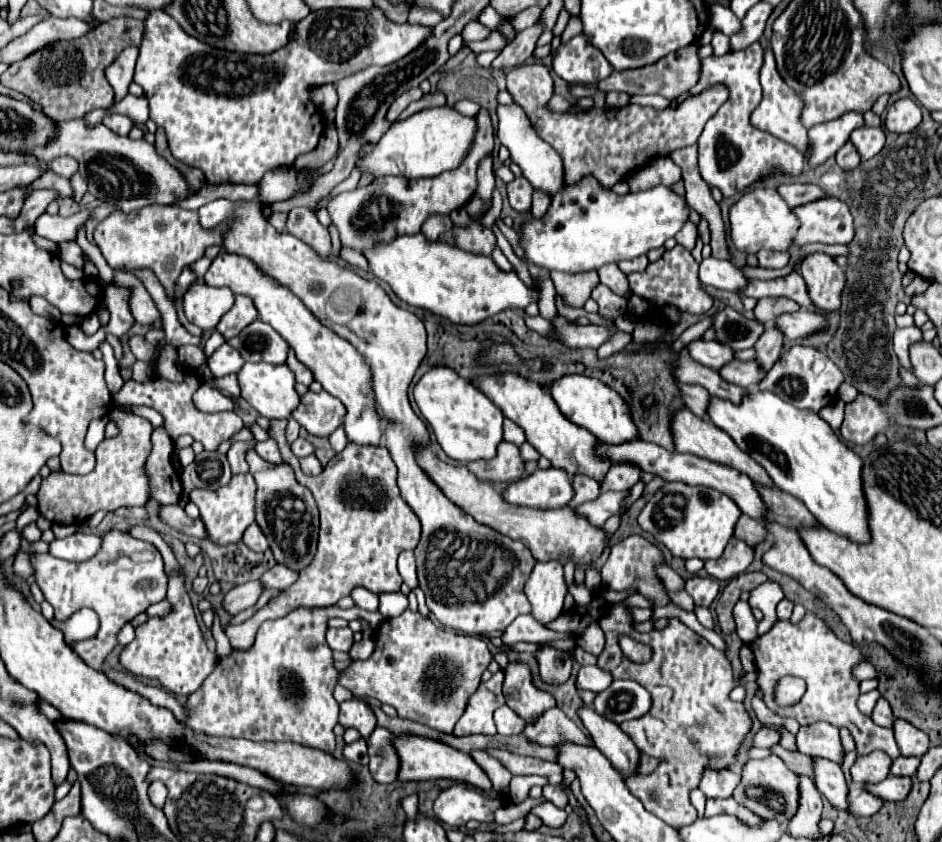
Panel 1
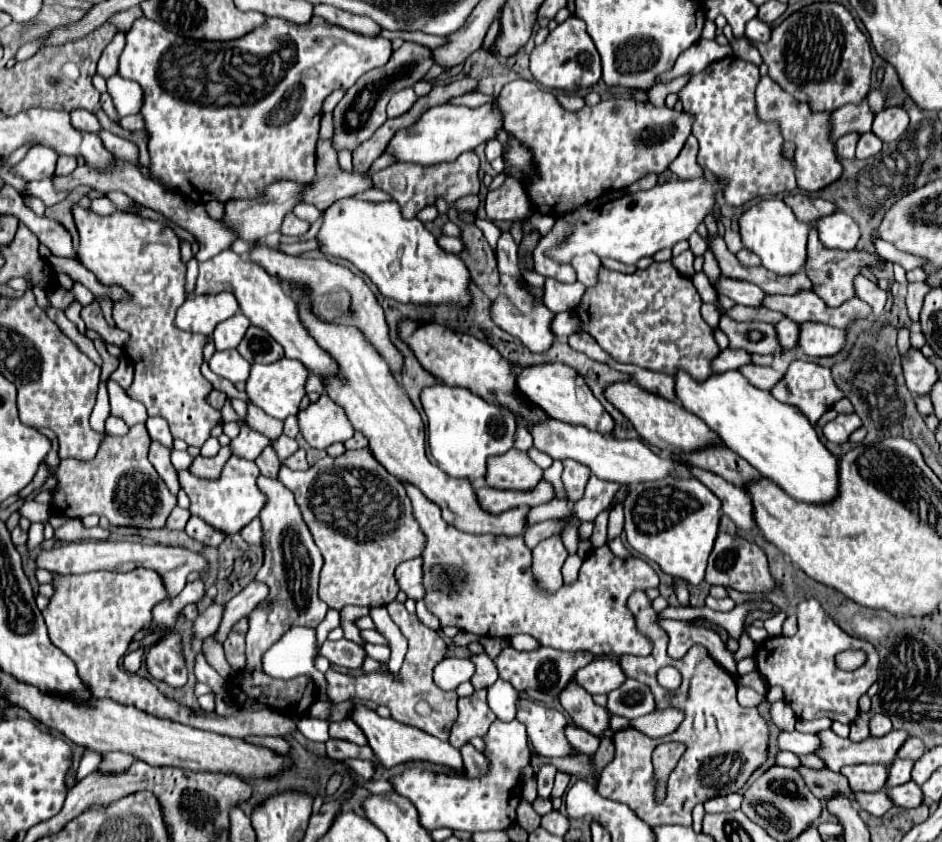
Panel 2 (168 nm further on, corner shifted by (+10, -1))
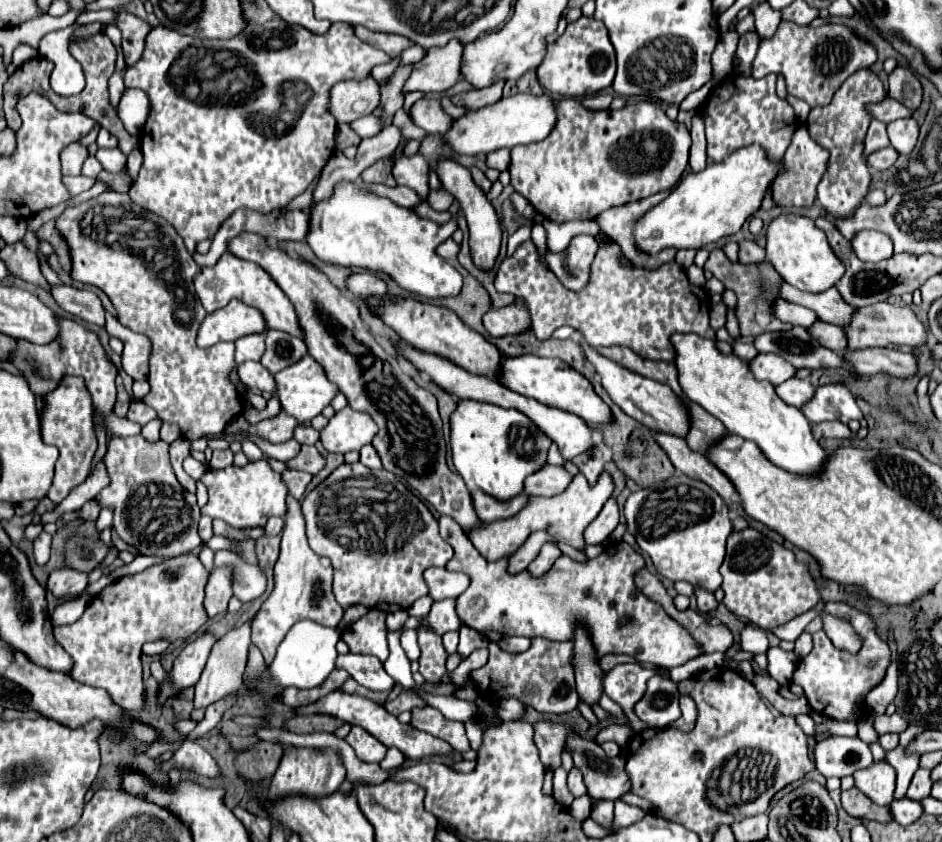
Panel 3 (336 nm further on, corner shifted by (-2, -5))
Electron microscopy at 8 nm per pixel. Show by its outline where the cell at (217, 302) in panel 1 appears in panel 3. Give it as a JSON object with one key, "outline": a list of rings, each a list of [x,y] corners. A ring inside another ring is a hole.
{"outline":[[[232,300],[228,306],[208,314],[204,322],[200,324],[196,342],[206,348],[218,342],[234,342],[236,338],[242,338],[246,334],[254,332],[266,332],[266,324],[262,314],[256,308],[244,306],[244,302]]]}

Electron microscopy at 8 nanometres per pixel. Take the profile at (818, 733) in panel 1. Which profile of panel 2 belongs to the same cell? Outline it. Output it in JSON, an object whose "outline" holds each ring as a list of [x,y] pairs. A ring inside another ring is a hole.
{"outline":[[[824,730],[820,732],[824,750],[818,756],[832,772],[840,772],[846,764],[890,764],[908,736],[906,730],[892,730],[884,738],[870,736],[862,742],[852,742],[850,738],[840,738],[834,730]]]}

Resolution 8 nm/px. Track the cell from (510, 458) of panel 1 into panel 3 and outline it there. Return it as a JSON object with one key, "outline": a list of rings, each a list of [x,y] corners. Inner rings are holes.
{"outline":[[[544,464],[536,474],[530,474],[524,484],[524,494],[528,496],[554,496],[564,492],[572,476],[562,466]]]}

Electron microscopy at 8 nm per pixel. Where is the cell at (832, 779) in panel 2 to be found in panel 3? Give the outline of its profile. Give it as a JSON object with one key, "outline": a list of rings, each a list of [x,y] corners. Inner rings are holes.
{"outline":[[[856,786],[850,788],[850,790],[842,790],[842,808],[850,816],[856,816],[856,818],[868,818],[868,820],[880,820],[880,822],[892,820],[886,806],[874,804]]]}

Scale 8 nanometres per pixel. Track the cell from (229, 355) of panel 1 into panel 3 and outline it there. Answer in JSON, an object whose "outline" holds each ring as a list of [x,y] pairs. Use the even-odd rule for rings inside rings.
{"outline":[[[244,362],[238,366],[238,376],[242,384],[250,390],[260,390],[260,392],[270,392],[274,394],[274,378],[264,368],[260,362]]]}

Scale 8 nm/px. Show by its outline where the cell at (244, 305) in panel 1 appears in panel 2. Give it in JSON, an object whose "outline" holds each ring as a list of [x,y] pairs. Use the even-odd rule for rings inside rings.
{"outline":[[[236,314],[236,318],[230,318],[228,322],[216,326],[212,334],[216,350],[234,350],[242,342],[248,326],[250,322],[244,314]]]}

